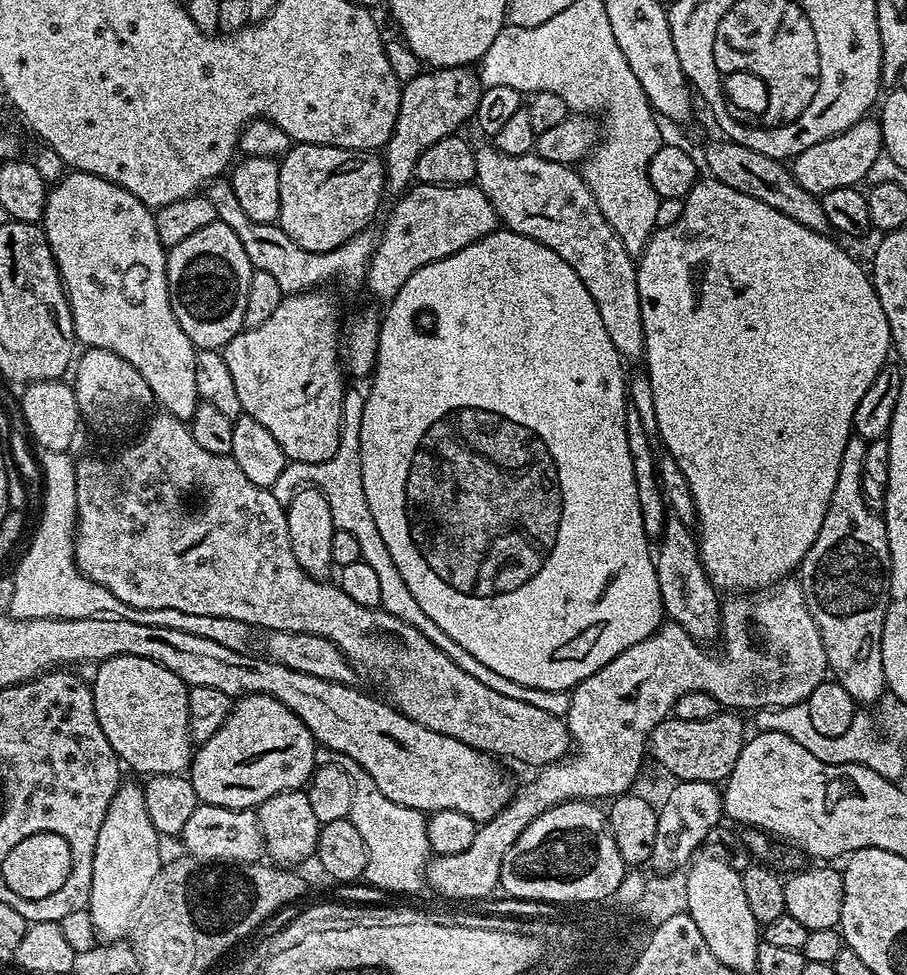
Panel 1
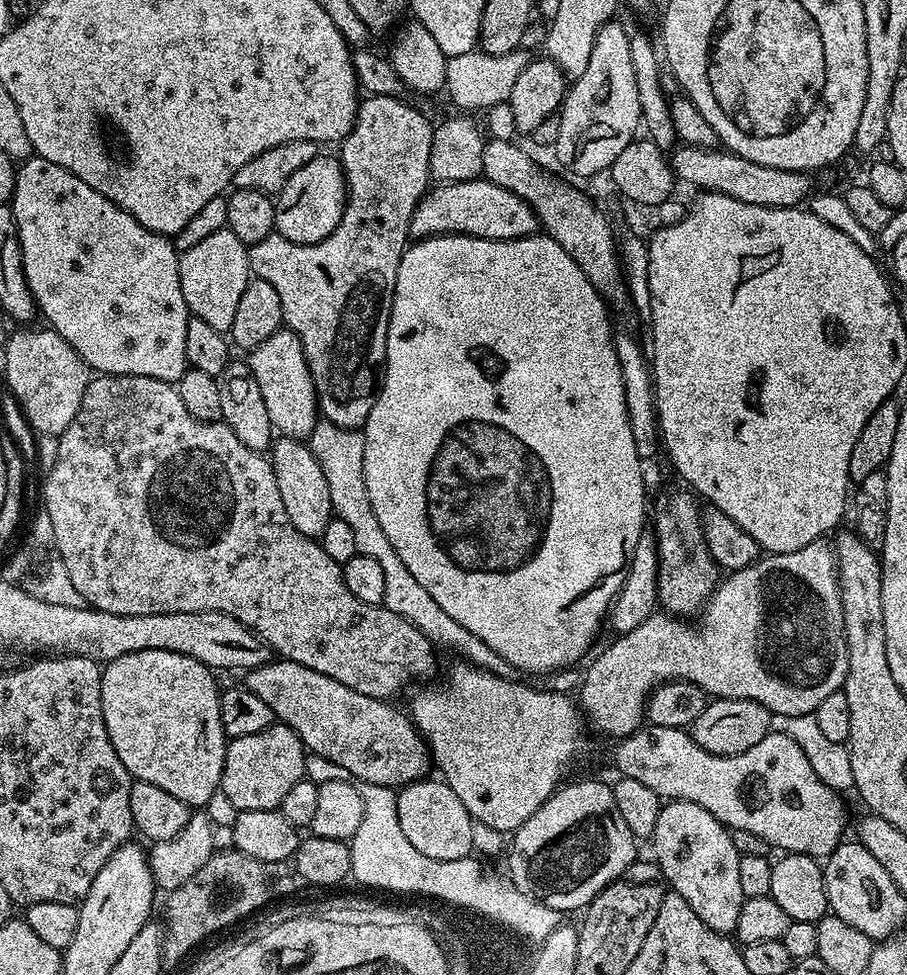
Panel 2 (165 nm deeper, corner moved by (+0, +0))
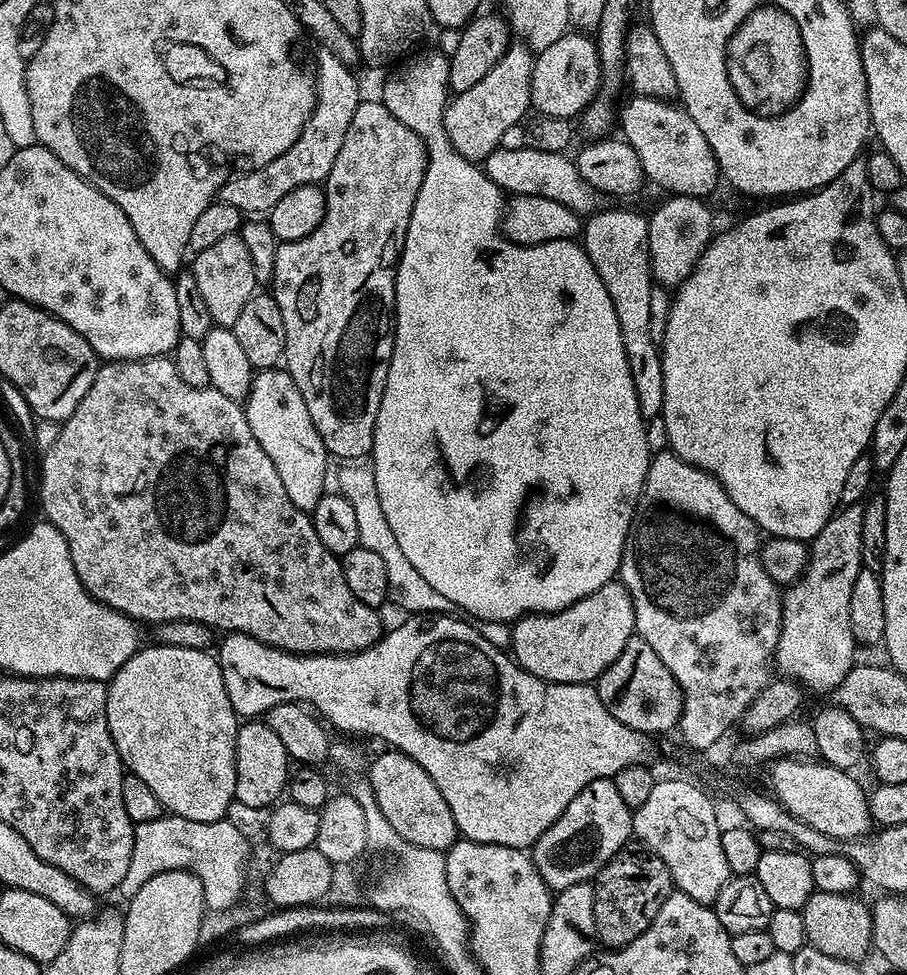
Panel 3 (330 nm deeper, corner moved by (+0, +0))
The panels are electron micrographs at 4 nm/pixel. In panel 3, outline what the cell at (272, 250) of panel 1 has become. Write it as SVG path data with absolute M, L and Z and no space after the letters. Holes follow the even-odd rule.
M361 99L358 110L354 110L354 118L350 121L350 130L346 130L346 138L342 142L342 150L338 150L338 158L334 158L334 166L327 180L323 181L326 210L322 222L312 233L301 240L285 240L277 243L274 254L274 278L270 285L270 294L278 302L278 310L282 310L282 326L286 326L286 346L284 347L283 367L294 378L294 386L306 398L306 410L310 410L310 418L314 418L314 426L326 446L329 457L340 462L360 462L372 451L374 442L374 426L378 418L378 406L382 402L382 394L388 377L390 358L394 350L396 337L396 274L395 267L400 262L400 252L406 242L406 230L410 226L410 214L414 210L414 202L418 198L418 190L422 190L424 171L428 165L428 151L410 126L402 126L390 110L379 99Z

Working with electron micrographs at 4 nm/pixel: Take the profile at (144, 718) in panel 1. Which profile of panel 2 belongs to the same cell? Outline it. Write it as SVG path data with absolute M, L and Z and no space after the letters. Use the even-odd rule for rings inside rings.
M138 650L130 654L122 654L122 658L114 658L103 665L100 681L102 682L102 718L106 722L106 734L110 734L110 742L114 746L114 754L126 766L126 770L132 775L133 780L151 782L161 790L174 794L174 798L188 804L189 809L200 810L203 804L211 802L220 792L220 779L222 778L222 766L226 758L229 739L222 730L222 716L220 714L221 689L216 688L216 680L213 669L208 668L202 662L190 658L186 654L174 654L170 650Z

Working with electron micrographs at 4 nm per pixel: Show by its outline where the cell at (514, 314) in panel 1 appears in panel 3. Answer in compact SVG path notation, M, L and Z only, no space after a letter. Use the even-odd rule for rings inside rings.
M417 51L415 55L408 58L413 58L413 60L405 59L399 65L401 68L385 82L384 89L378 93L379 99L386 106L386 110L390 110L390 114L394 114L394 118L398 118L398 122L402 122L402 126L410 126L410 130L414 130L414 134L420 136L424 148L428 151L428 165L424 171L422 190L418 190L418 198L414 202L414 210L410 214L410 226L406 230L406 242L404 249L400 252L400 262L394 269L396 274L396 337L394 338L394 350L390 358L382 402L378 406L370 463L374 470L374 482L378 482L378 498L382 501L382 511L386 513L386 522L390 522L390 530L393 532L395 540L398 542L399 548L402 549L402 554L406 554L408 561L414 565L414 570L418 570L418 574L422 574L422 578L426 578L426 582L430 582L430 586L434 586L434 590L438 590L438 594L450 598L450 602L454 602L457 610L461 613L469 612L469 614L464 614L471 617L473 621L493 620L499 624L508 624L529 614L562 610L566 606L586 598L586 594L594 594L594 590L607 584L619 573L626 534L630 530L632 515L636 512L636 503L640 501L642 486L646 482L646 474L648 473L650 449L646 442L646 421L638 406L638 394L634 394L634 378L630 378L630 362L626 362L622 330L618 330L618 314L614 314L614 302L610 302L610 293L607 292L605 284L602 283L602 278L598 278L598 270L594 270L594 262L590 262L590 258L579 243L571 240L555 240L545 244L516 244L504 235L501 225L498 223L497 213L495 216L488 209L488 192L495 193L497 191L496 184L488 178L485 169L479 163L467 160L462 154L458 154L458 150L454 150L454 146L444 129L444 109L450 103L448 56L440 52L419 52Z

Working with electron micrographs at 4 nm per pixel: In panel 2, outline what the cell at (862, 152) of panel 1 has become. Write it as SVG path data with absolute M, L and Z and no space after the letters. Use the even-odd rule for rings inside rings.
M680 146L671 153L670 163L675 179L685 180L693 184L696 190L706 192L720 192L726 194L728 199L738 198L738 202L750 202L754 206L767 208L794 208L803 205L813 195L813 177L806 172L791 172L790 170L774 170L774 166L758 166L758 162L750 162L736 153L716 148L693 148Z

